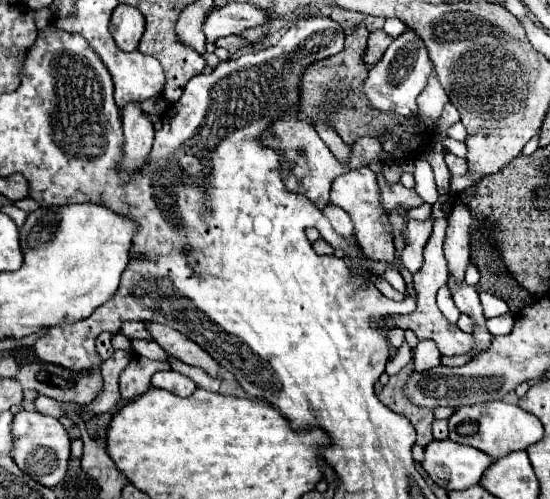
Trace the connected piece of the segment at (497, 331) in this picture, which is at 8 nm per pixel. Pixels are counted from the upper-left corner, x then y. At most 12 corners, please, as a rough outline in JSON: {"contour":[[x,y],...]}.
{"contour":[[506,313],[498,319],[486,319],[492,335],[508,335],[514,315]]}

